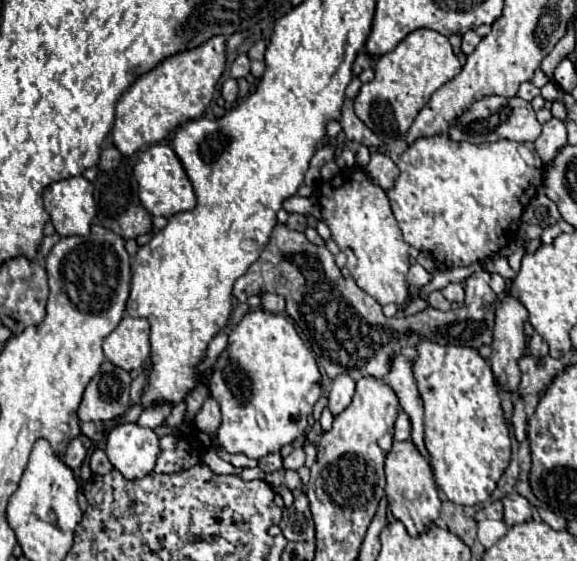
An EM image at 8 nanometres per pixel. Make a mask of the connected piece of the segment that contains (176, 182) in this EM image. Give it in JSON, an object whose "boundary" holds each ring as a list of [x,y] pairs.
{"boundary":[[[154,144],[148,150],[140,152],[138,162],[134,164],[134,178],[138,182],[138,198],[152,216],[170,218],[178,212],[186,212],[196,206],[196,194],[182,168],[182,162],[166,144]]]}

